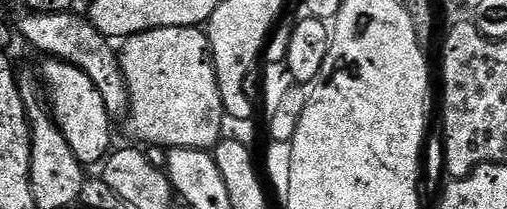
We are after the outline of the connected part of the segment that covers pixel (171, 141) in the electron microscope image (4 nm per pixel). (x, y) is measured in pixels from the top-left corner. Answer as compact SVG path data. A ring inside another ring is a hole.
M166 26L132 34L118 51L121 72L129 92L129 123L131 130L150 146L166 148L193 148L210 151L224 137L225 115L221 104L221 92L217 88L215 63L211 61L211 46L206 33L198 26Z

